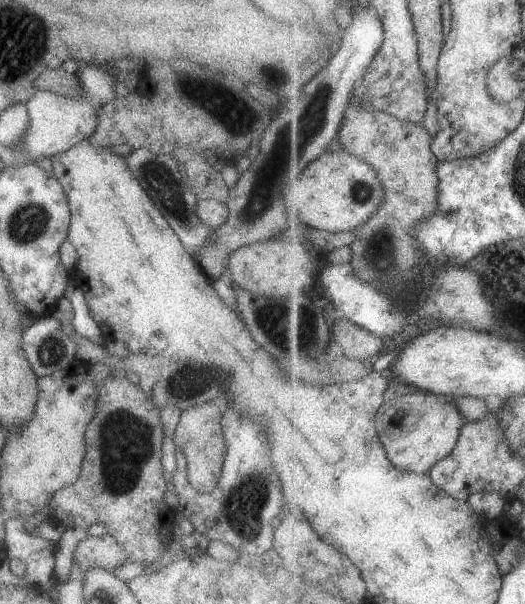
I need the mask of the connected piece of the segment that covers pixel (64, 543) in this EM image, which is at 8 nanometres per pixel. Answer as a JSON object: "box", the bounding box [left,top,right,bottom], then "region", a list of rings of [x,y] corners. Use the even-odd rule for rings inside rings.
{"box":[54,527,88,583],"region":[[[79,527],[66,528],[54,548],[54,578],[60,583],[69,582],[72,555],[77,542],[88,537],[88,529]]]}

